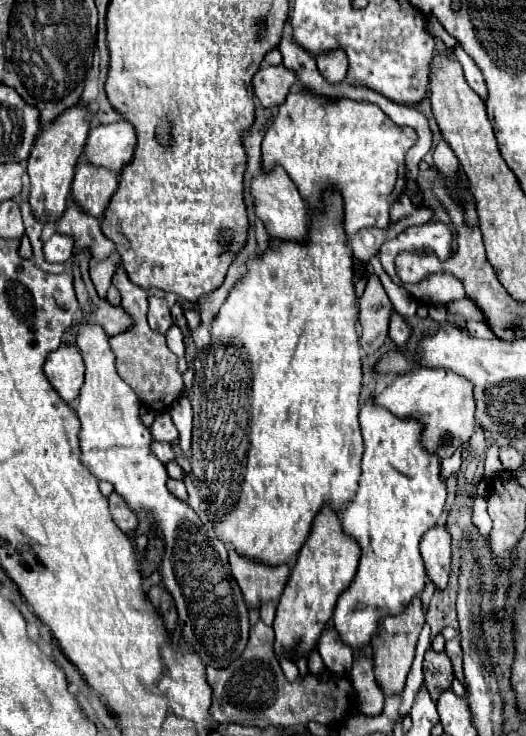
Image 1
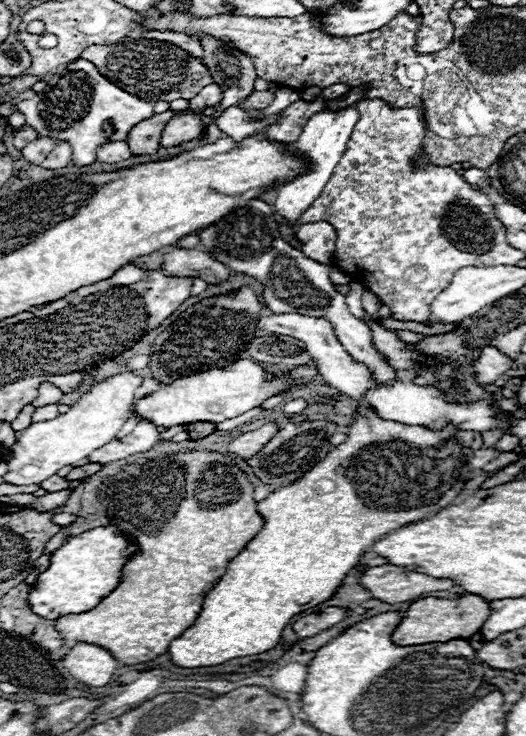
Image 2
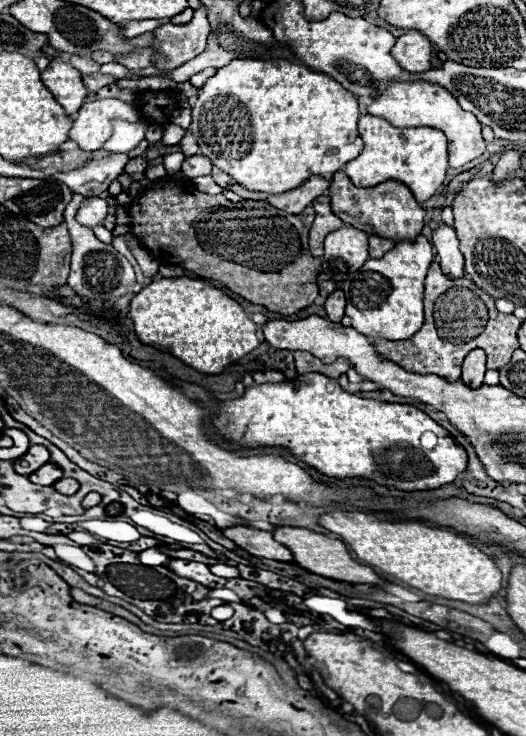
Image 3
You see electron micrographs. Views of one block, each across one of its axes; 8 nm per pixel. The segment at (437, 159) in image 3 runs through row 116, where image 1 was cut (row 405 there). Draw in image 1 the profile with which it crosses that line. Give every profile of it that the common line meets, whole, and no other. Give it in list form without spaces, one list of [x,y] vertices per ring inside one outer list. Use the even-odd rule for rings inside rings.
[[[368,398],[360,404],[360,428],[364,436],[362,476],[354,500],[340,510],[340,520],[344,532],[360,544],[362,558],[354,580],[340,594],[332,618],[344,644],[356,650],[370,644],[380,618],[400,614],[402,606],[422,594],[428,576],[418,544],[422,534],[436,526],[446,502],[440,460],[434,452],[424,450],[418,420],[398,418]]]

